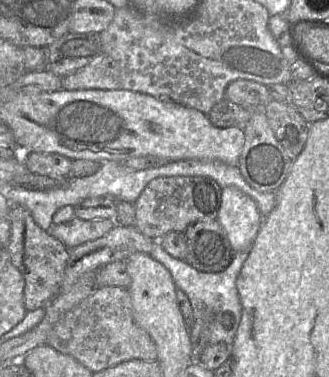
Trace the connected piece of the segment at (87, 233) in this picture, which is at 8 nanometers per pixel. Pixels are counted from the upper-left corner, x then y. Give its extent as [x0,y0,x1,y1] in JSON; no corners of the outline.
[49,216,115,249]

